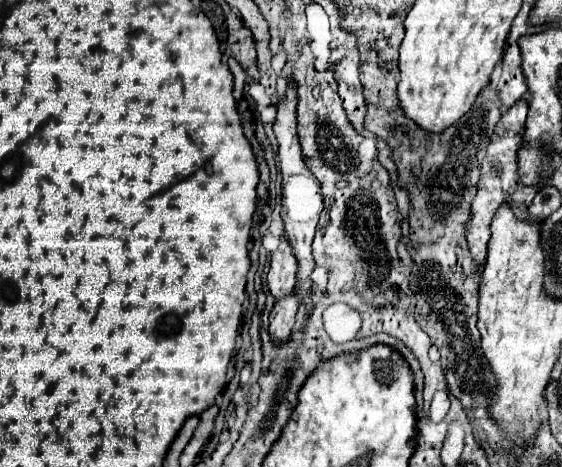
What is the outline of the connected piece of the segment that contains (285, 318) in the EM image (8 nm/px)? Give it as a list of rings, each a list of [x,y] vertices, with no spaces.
[[[295,294],[285,296],[271,310],[269,336],[271,336],[275,346],[281,346],[291,338],[291,332],[293,332],[293,328],[297,324],[297,310],[299,310],[299,304],[297,304],[297,296]]]

